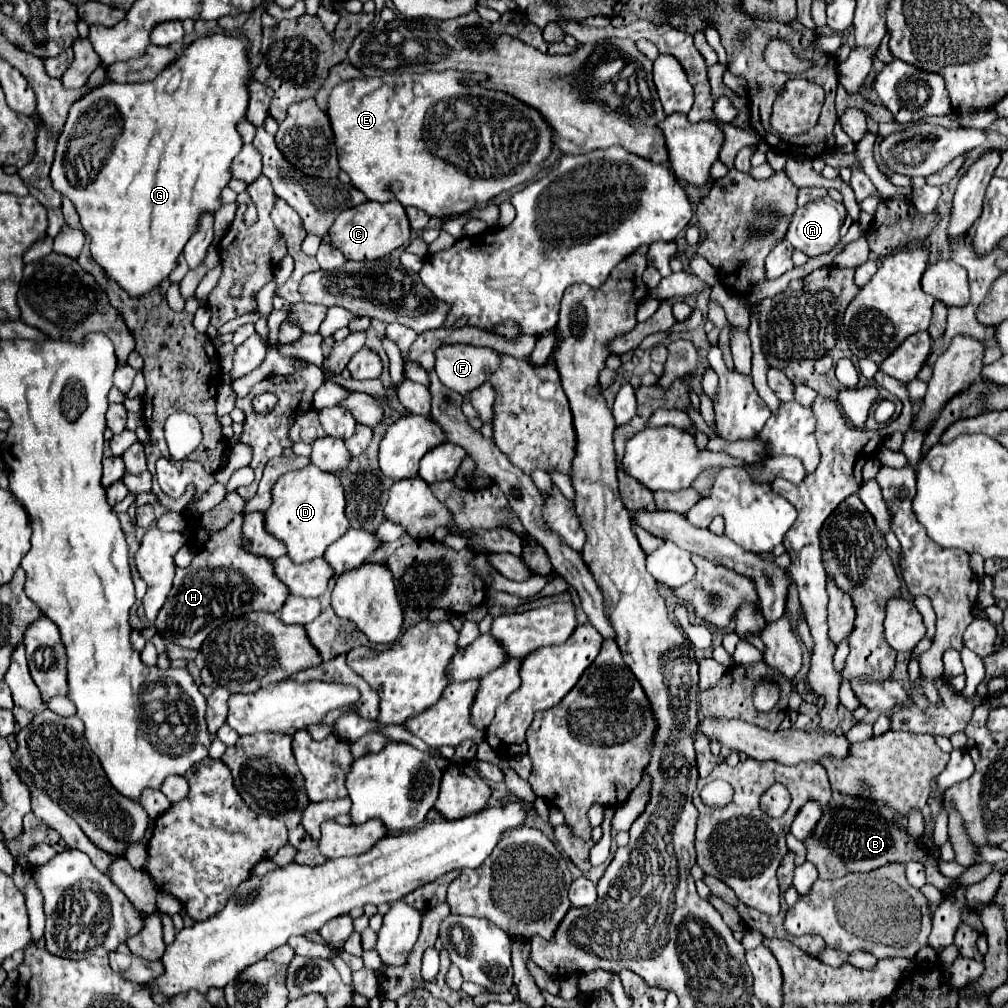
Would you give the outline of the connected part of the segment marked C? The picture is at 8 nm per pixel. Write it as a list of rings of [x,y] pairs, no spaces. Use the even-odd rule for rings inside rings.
[[[364,202],[352,210],[340,212],[330,228],[330,244],[338,248],[348,260],[378,260],[392,254],[410,240],[410,224],[400,202]]]

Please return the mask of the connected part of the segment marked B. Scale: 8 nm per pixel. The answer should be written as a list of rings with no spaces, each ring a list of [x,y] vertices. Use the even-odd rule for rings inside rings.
[[[848,796],[842,804],[836,804],[836,808],[828,808],[828,812],[820,818],[812,834],[804,840],[804,844],[808,846],[808,860],[814,862],[822,880],[842,878],[850,872],[872,872],[874,868],[880,868],[886,864],[894,864],[894,862],[906,864],[914,860],[914,862],[924,864],[926,880],[934,884],[938,890],[944,892],[950,884],[954,884],[954,880],[938,872],[932,856],[924,854],[924,850],[920,848],[918,838],[912,838],[904,826],[886,822],[876,812],[874,802],[866,798],[862,800],[860,796],[858,798]],[[848,820],[850,820],[850,826],[848,826]]]

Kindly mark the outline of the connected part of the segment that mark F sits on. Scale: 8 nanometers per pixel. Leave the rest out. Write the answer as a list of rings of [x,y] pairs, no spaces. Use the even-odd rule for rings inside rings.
[[[444,344],[436,348],[434,370],[442,384],[466,394],[482,386],[498,368],[500,354],[472,344]]]

